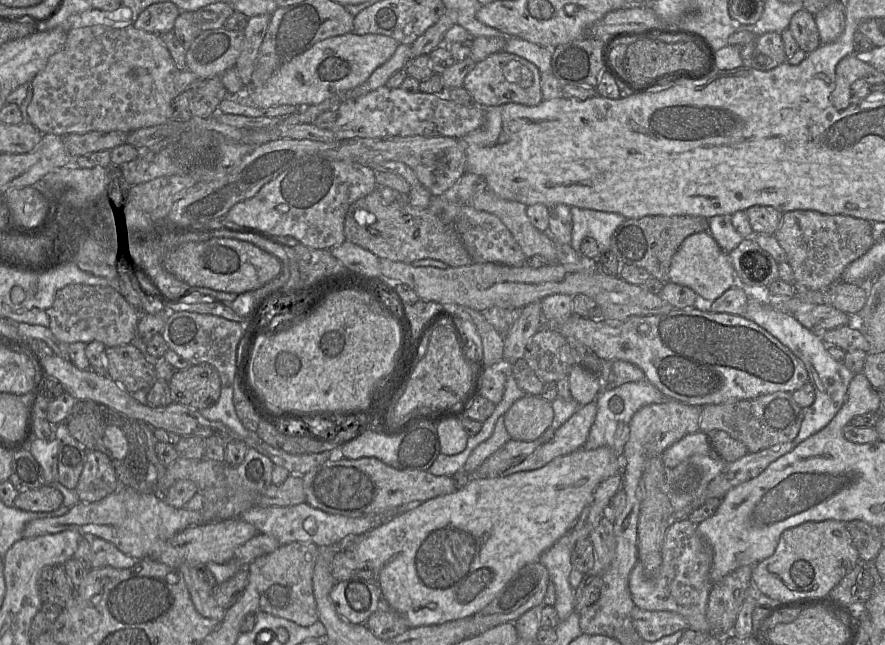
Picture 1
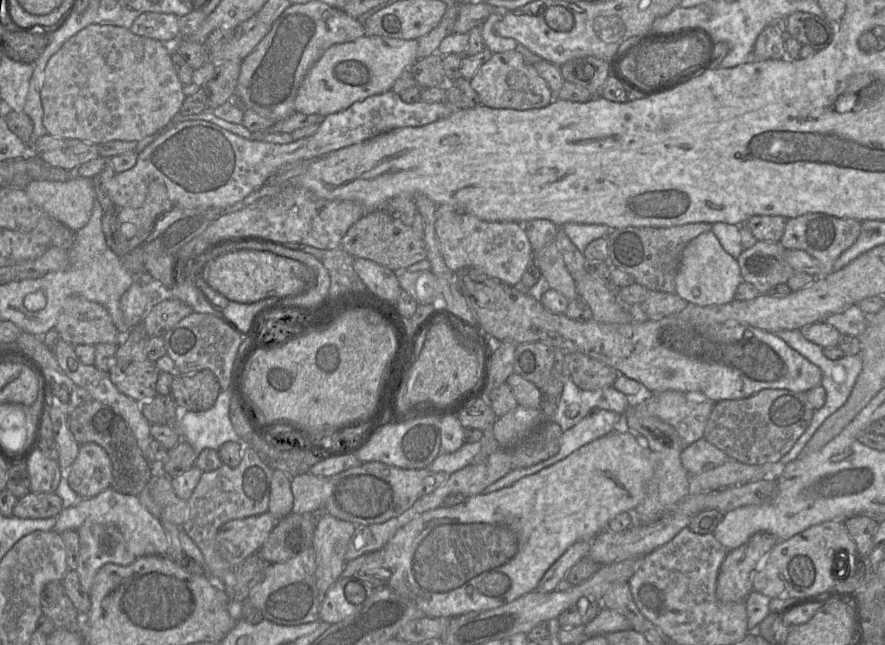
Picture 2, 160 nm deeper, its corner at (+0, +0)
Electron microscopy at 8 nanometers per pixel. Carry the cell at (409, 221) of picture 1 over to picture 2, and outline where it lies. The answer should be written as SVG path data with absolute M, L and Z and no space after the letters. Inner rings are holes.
M382 210L367 211L347 231L341 240L341 247L355 258L377 262L391 270L408 269L414 263L427 258L423 239L407 226Z

